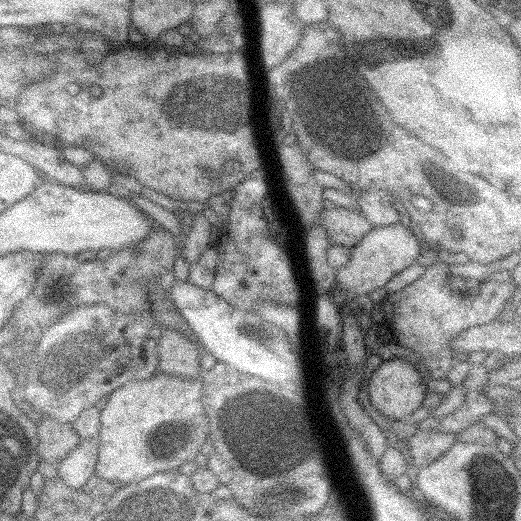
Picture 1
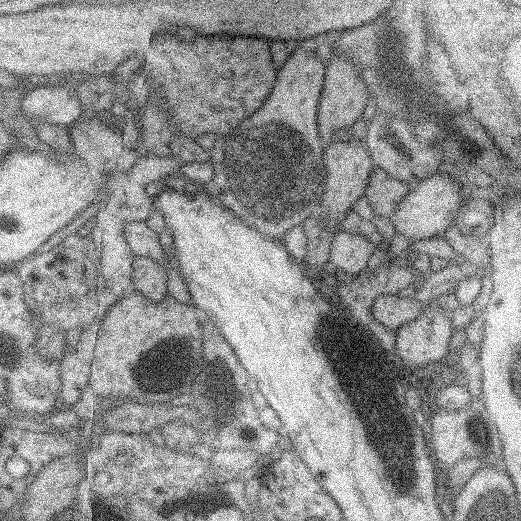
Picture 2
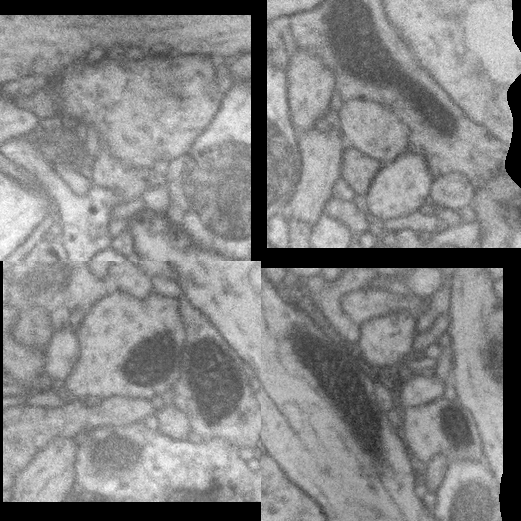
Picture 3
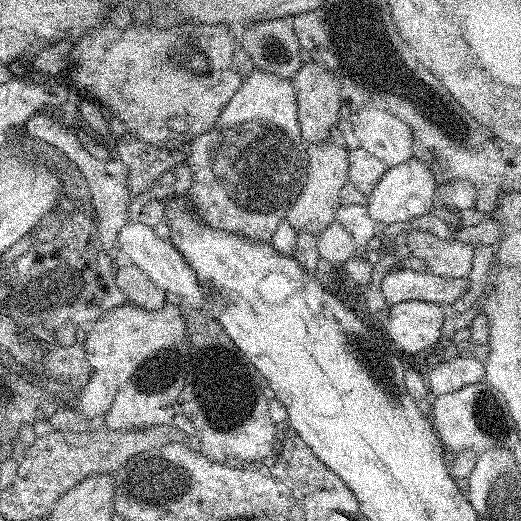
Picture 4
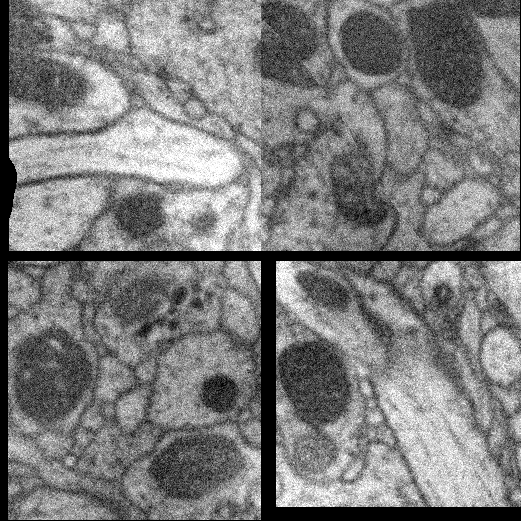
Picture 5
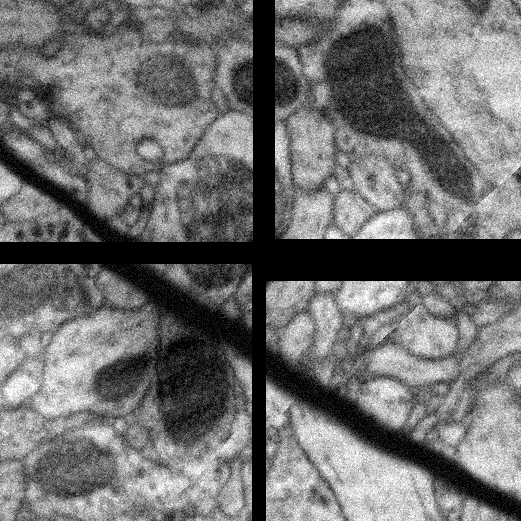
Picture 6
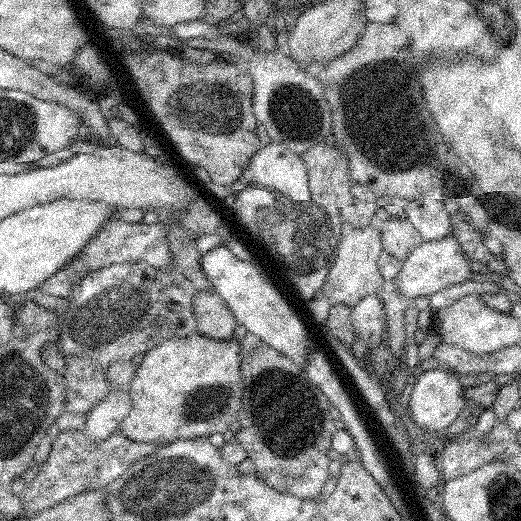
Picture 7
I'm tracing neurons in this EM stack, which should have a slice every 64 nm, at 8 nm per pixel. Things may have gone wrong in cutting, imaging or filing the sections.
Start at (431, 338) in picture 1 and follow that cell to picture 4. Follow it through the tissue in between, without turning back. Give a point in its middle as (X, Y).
(444, 258)

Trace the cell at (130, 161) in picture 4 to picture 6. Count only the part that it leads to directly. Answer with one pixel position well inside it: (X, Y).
(112, 191)

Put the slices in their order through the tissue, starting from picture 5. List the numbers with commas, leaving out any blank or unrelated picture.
5, 1, 7, 6, 4, 3, 2

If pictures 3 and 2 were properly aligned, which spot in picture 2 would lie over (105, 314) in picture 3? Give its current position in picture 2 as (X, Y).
(120, 319)

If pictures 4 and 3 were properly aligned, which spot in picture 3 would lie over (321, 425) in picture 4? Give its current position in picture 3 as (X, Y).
(289, 443)

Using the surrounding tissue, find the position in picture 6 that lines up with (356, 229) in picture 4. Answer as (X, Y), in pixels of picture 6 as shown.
(324, 315)

